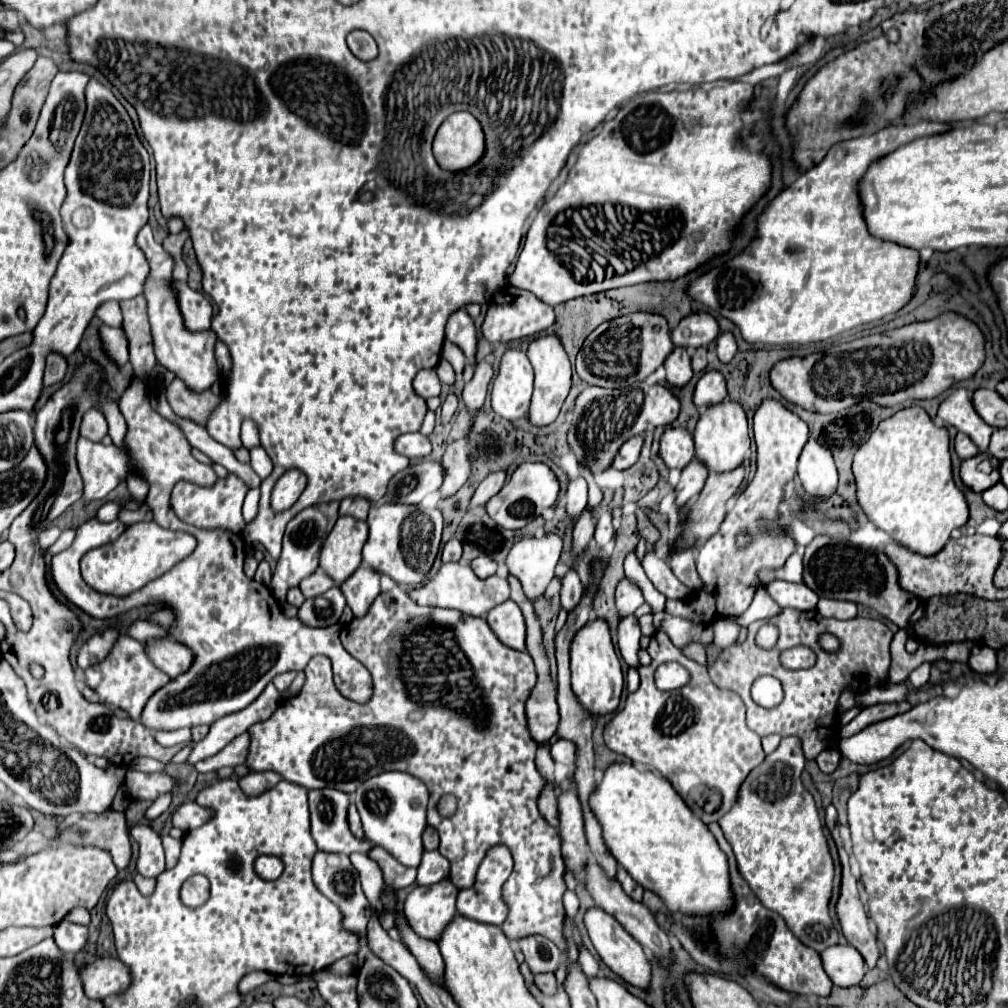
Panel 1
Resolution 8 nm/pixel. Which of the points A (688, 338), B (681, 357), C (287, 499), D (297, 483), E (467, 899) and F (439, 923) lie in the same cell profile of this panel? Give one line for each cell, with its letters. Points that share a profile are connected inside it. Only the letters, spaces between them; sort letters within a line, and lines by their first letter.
A
B
C D
E
F

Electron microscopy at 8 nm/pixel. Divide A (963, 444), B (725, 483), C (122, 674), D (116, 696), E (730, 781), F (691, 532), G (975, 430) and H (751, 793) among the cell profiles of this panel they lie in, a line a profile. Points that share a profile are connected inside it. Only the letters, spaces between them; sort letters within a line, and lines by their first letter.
A
B F
C D
E
G
H

